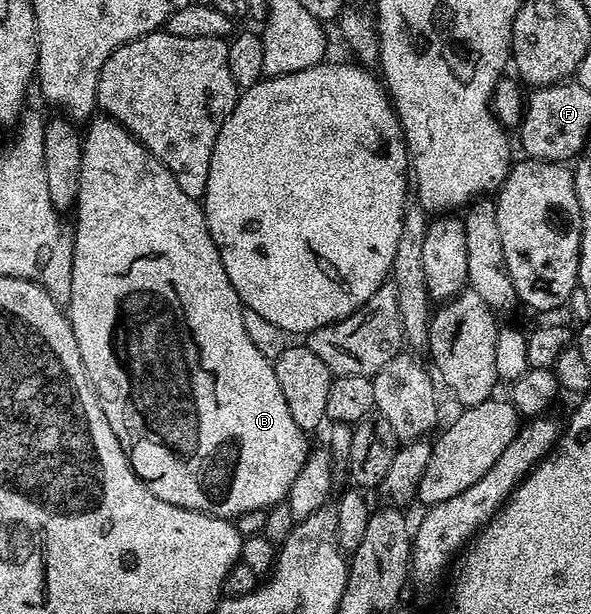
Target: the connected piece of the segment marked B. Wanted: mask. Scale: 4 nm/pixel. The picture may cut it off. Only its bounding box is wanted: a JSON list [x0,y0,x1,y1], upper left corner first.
[68,117,312,521]

